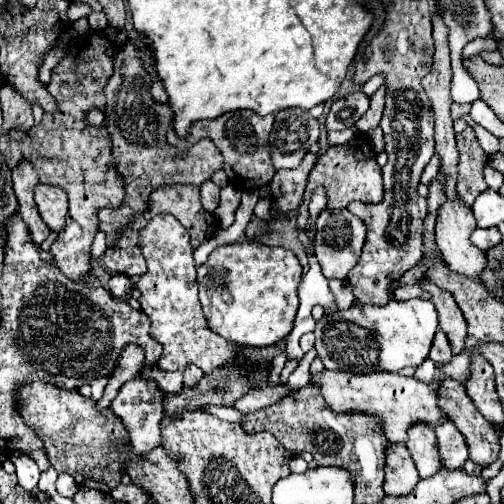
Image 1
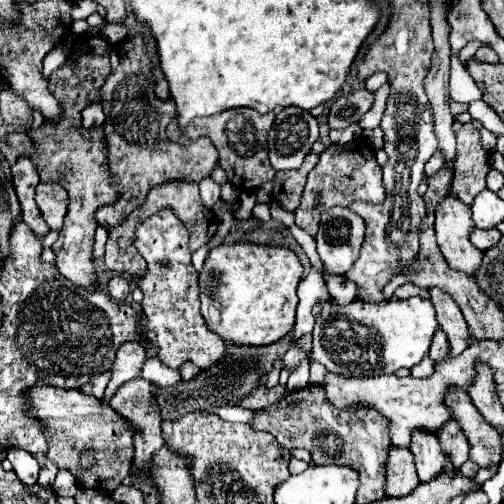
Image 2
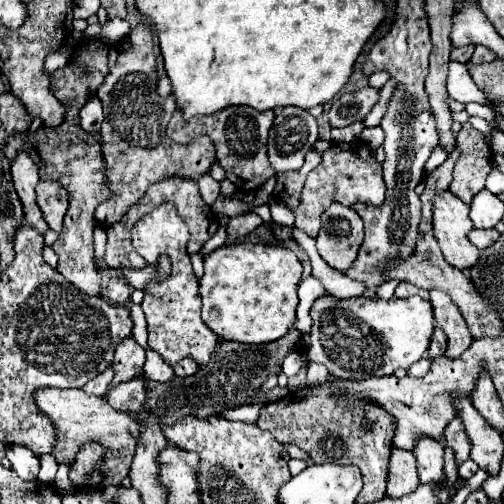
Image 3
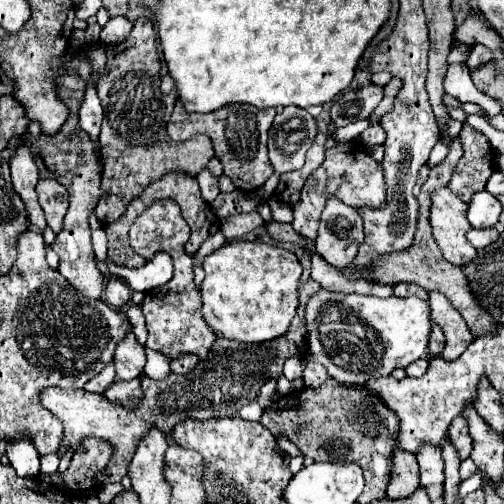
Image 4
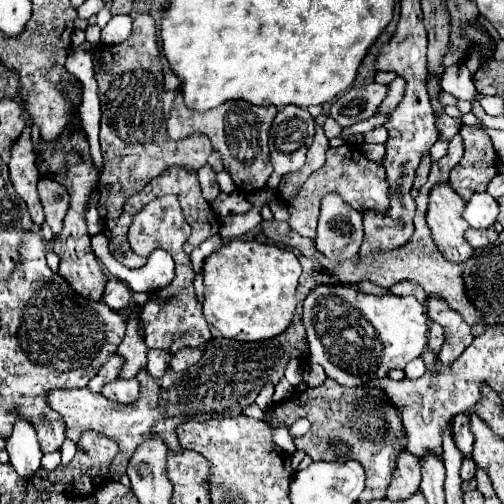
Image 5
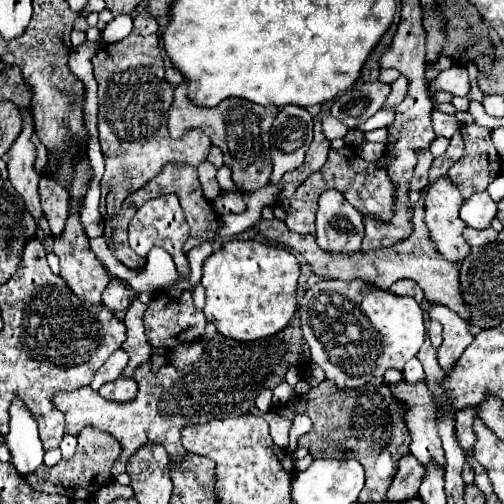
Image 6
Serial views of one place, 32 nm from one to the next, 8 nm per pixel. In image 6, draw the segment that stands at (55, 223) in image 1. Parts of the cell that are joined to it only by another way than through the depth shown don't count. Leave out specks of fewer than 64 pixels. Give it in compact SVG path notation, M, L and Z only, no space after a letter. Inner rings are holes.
M42 176L38 192L40 192L42 210L50 224L50 230L54 236L60 236L70 210L70 194L54 178L48 178L48 176Z

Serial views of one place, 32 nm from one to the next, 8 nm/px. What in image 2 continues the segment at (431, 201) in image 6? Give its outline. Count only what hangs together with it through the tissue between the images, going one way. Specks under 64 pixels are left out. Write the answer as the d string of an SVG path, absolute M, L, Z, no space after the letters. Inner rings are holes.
M446 196L436 208L436 242L452 270L476 274L476 268L480 268L484 252L468 240L472 230L470 206L454 196Z

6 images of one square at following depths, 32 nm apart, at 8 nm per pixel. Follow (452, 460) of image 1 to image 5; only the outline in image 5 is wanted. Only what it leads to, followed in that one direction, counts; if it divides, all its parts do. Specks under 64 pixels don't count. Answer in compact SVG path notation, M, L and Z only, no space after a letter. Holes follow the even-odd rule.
M458 414L452 420L452 438L456 442L456 446L460 448L462 456L466 458L472 452L472 444L474 444L474 436L470 432L470 422L466 414Z

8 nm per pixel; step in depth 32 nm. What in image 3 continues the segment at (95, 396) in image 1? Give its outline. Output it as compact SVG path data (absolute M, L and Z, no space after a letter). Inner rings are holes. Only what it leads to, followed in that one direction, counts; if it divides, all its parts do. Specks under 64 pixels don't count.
M108 368L108 370L104 370L102 374L98 374L96 378L92 378L82 390L88 392L88 394L104 396L104 394L106 394L106 388L108 388L108 384L110 384L110 380L112 380L112 376L114 376L114 372L112 372L112 368Z

